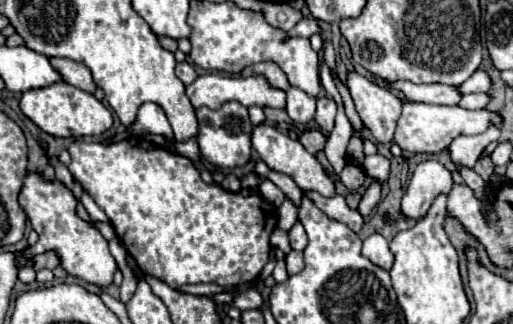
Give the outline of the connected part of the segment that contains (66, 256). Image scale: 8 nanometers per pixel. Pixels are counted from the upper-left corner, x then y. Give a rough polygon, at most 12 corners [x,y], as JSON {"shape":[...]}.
{"shape":[[27,172],[19,204],[61,268],[107,288],[117,262],[73,190]]}

